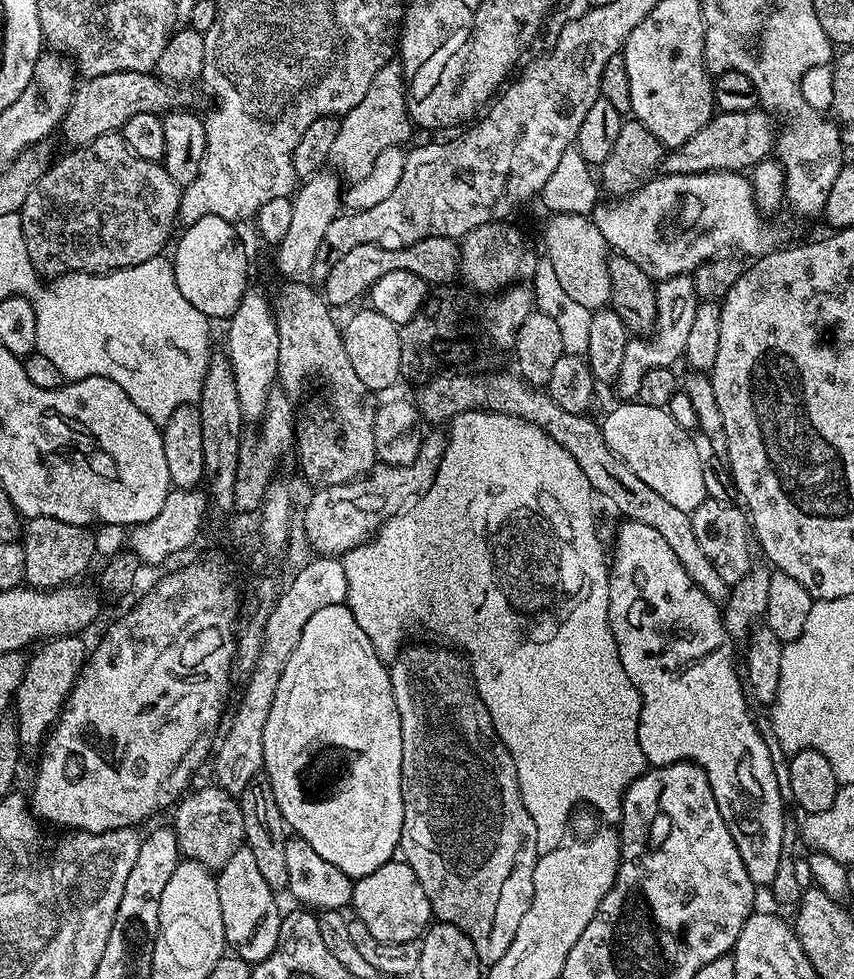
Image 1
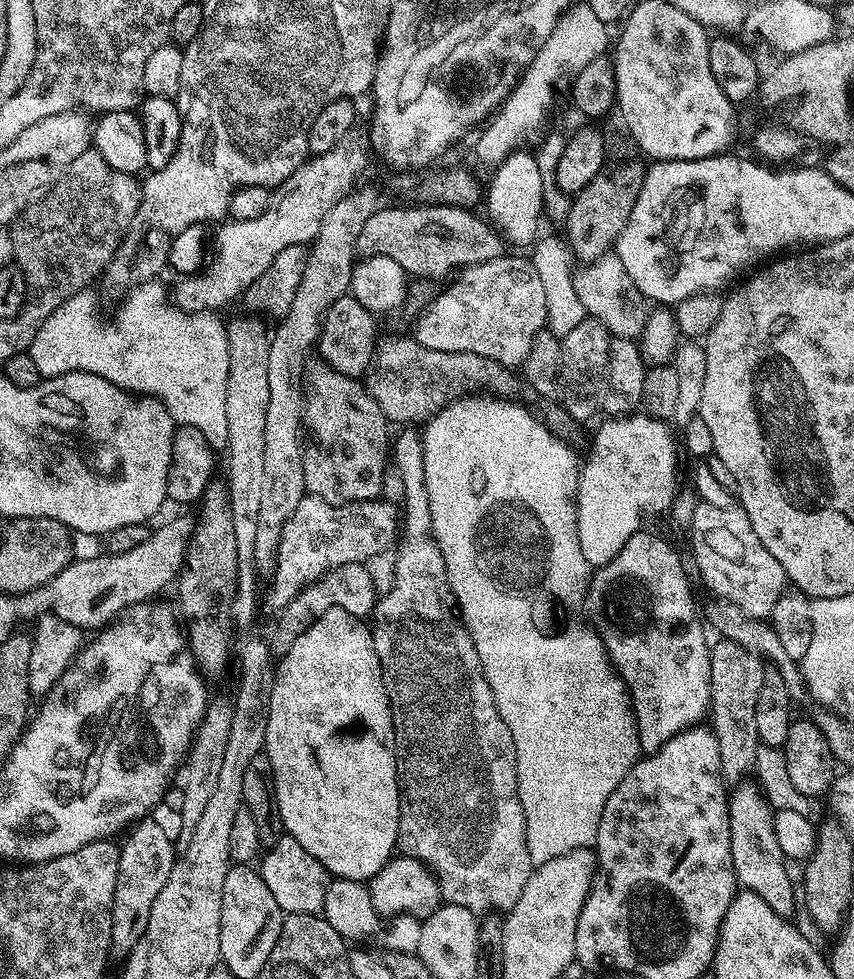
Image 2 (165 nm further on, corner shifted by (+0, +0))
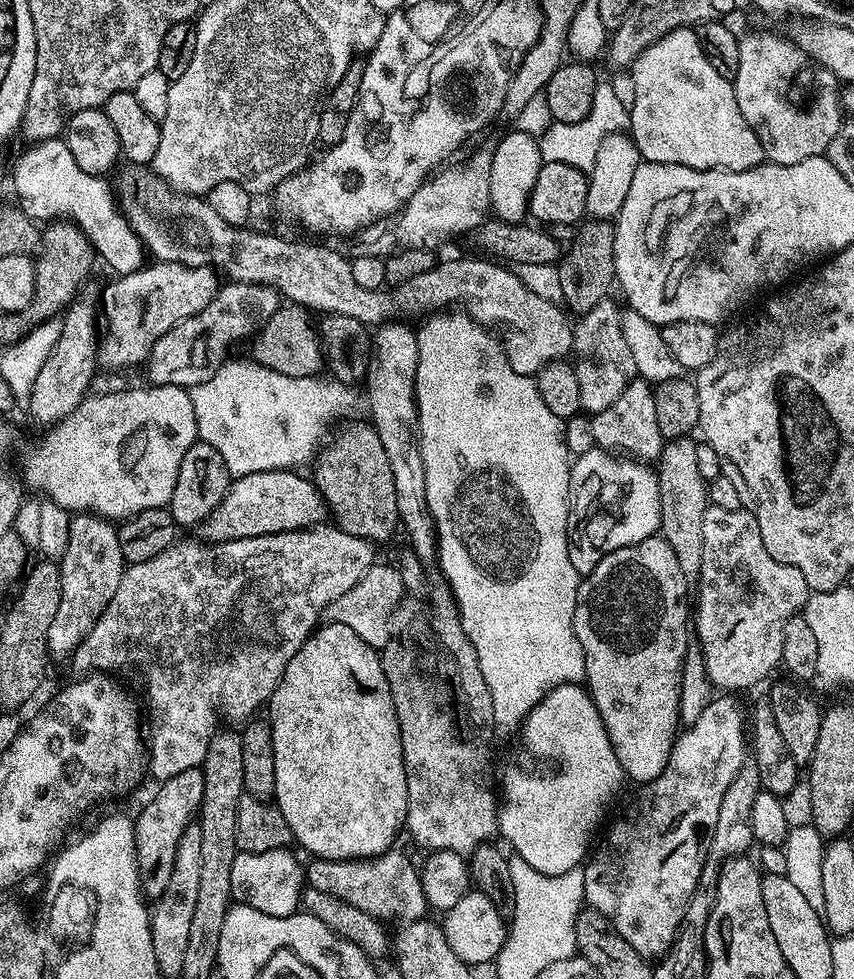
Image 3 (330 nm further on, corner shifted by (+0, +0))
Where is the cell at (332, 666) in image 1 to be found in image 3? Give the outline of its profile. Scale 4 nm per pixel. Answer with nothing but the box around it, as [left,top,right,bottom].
[266,622,408,860]

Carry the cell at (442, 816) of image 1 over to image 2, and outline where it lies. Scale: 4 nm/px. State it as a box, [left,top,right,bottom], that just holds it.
[370,426,534,914]

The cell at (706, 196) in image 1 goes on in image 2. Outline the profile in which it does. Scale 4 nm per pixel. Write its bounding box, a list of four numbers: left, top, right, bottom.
[614,155,768,306]

